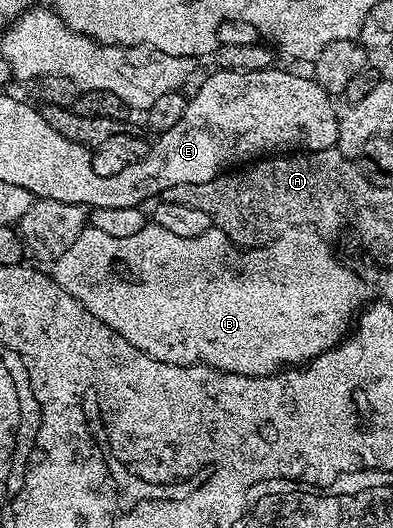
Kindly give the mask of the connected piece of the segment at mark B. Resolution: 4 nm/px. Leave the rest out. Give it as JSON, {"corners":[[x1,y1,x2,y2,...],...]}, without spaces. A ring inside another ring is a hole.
{"corners":[[148,223,148,224,147,224,147,225,146,225,146,226,145,226,145,227,144,227,144,229,143,229,143,230,141,230,141,231,138,231,138,233,137,233,137,235,132,235,132,236,126,236,126,237,125,237,125,238,113,238,113,236,112,236,112,235,107,235,107,234,106,234,106,233,104,233,104,232,103,232,103,231,99,231,99,230,97,230,97,229,95,229,95,228,92,228,92,227,87,227,87,228,84,228,84,230,83,230,83,233,82,233,82,234,81,234,81,235,77,235,77,239,73,239,73,243,69,243,69,247,65,247,65,251,61,251,61,255,60,255,60,256,59,256,59,257,58,257,58,258,57,258,57,260,55,260,55,261,54,261,54,262,53,262,53,269,55,269,55,270,53,270,53,276,54,276,54,278,55,278,55,282,57,282,57,284,59,284,59,285,60,285,60,286,61,286,61,288,62,288,62,289,64,289,64,290,65,290,65,291,69,291,69,295,73,295,73,299,77,299,77,303,81,303,81,307,85,307,85,311,89,311,89,312,90,312,90,313,92,313,92,314,93,314,93,315,97,315,97,319,101,319,101,323,105,323,105,324,106,324,106,325,108,325,108,326,109,326,109,327,113,327,113,331,117,331,117,335,121,335,121,336,122,336,122,337,124,337,124,338,125,338,125,339,129,339,129,343,133,343,133,347,137,347,137,348,138,348,138,349,140,349,140,350,141,350,141,351,145,351,145,355,149,355,149,356,150,356,150,357,152,357,152,358,153,358,153,359,157,359,157,360,158,360,158,361,160,361,160,362,161,362,161,363,169,363,169,364,170,364,170,365,208,365,208,366,209,366,209,367,213,367,213,368,214,368,214,369,220,369,220,370,221,370,221,371,225,371,225,372,226,372,226,373,236,373,236,374,237,374,237,375,249,375,249,376,250,376,250,377,267,377,267,376,269,376,269,375,270,375,270,374,271,374,271,373,277,373,277,372,280,372,280,371,282,371,282,370,284,370,284,369,286,369,286,368,288,368,288,367,302,367,302,366,304,366,304,365,306,365,306,364,307,364,307,362,308,362,308,361,312,361,312,359,314,359,314,358,315,358,315,357,316,357,316,356,317,356,317,355,321,355,321,354,322,354,322,353,324,353,324,352,325,352,325,351,329,351,329,350,330,350,330,349,332,349,332,348,333,348,333,346,334,346,334,345,338,345,338,344,339,344,339,342,340,342,340,341,342,341,342,340,343,340,343,338,344,338,344,337,346,337,346,336,348,336,348,333,349,333,349,330,350,330,350,329,351,329,351,328,352,328,352,325,353,325,353,318,354,318,354,317,355,317,355,316,356,316,356,314,358,314,358,313,359,313,359,312,360,312,360,310,362,310,362,309,363,309,363,308,364,308,364,305,365,305,365,300,364,300,364,301,363,301,363,296,365,296,365,295,366,295,366,293,367,293,367,289,366,289,366,287,365,287,365,286,363,286,363,281,362,281,362,279,361,279,361,278,359,278,359,277,358,277,358,275,357,275,357,274,355,274,355,273,354,273,354,271,353,271,353,270,351,270,351,269,346,269,346,267,345,267,345,266,343,266,343,265,342,265,342,263,341,263,341,262,339,262,339,261,335,261,335,257,334,257,334,255,333,255,333,254,331,254,331,253,330,253,330,251,329,251,329,250,327,250,327,249,326,249,326,247,325,247,325,246,323,246,323,243,322,243,322,241,324,241,324,240,323,240,323,239,322,239,322,238,321,238,321,237,320,237,320,236,319,236,319,235,318,235,318,234,317,234,317,233,316,233,316,232,315,232,315,230,313,230,313,229,305,229,305,228,301,228,301,229,291,229,291,230,290,230,290,231,288,231,288,233,283,233,283,234,282,234,282,235,281,235,281,236,279,236,279,237,277,237,277,238,274,238,274,240,272,240,272,241,271,241,271,242,270,242,270,243,268,243,268,244,266,244,266,245,264,245,264,246,263,246,263,248,262,248,262,249,248,249,248,250,246,250,246,251,240,251,240,250,239,250,239,249,238,249,238,248,236,248,236,246,234,246,234,245,232,245,232,244,231,244,231,242,230,242,230,241,228,241,228,240,227,240,227,237,226,237,226,235,225,235,225,234,224,234,224,233,223,233,223,232,222,232,222,231,221,231,221,230,219,230,219,229,217,229,217,228,214,228,214,227,212,227,212,229,211,229,211,230,210,230,210,231,208,231,208,233,206,233,206,234,205,234,205,235,197,235,197,239,181,239,181,235,173,235,173,234,172,234,172,233,171,233,171,232,169,232,169,231,165,231,165,230,164,230,164,229,162,229,162,228,161,228,161,227,157,227,157,226,156,226,156,225,154,225,154,224,153,224,153,223]]}

